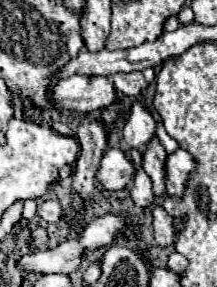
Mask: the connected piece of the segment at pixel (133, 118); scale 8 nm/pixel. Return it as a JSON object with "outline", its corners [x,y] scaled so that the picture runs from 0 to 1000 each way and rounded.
{"outline":[[[627,348],[581,404],[581,432],[571,432],[571,488],[599,516],[636,523],[645,537],[673,530],[682,495],[719,474],[719,425],[700,411],[700,397],[664,376],[664,362],[645,348]]]}

